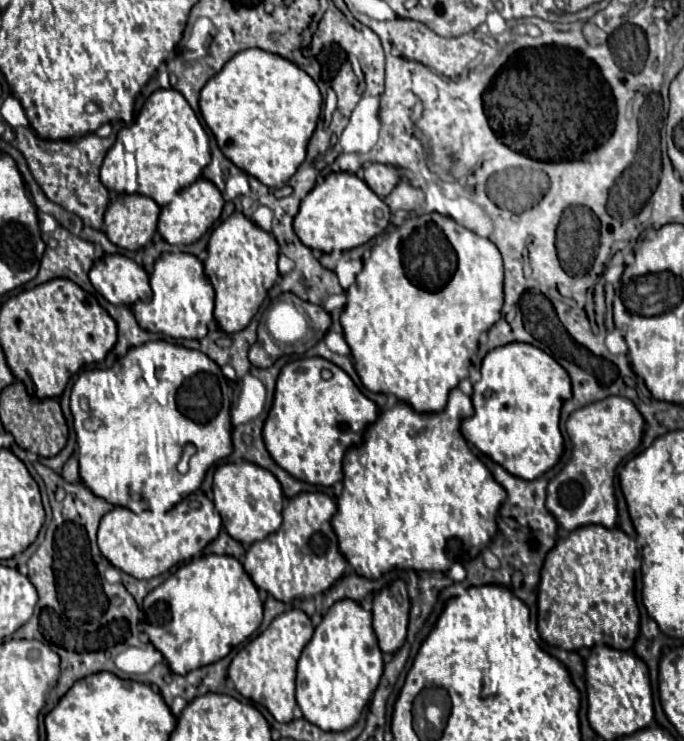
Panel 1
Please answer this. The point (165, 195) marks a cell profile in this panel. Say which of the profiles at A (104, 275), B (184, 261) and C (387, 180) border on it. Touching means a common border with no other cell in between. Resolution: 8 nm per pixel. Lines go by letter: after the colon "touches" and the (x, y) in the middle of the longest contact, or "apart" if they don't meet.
A: apart
B: apart
C: apart

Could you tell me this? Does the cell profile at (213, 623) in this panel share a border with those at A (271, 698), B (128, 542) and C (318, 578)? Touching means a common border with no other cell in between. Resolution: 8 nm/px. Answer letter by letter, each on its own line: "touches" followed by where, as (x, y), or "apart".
A: touches (250, 637)
B: touches (187, 561)
C: touches (250, 577)

